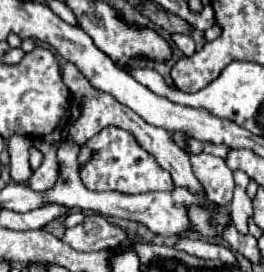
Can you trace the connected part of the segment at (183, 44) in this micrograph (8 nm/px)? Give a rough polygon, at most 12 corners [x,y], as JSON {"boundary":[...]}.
{"boundary":[[172,35],[176,47],[192,57],[196,51],[194,39],[188,35]]}

